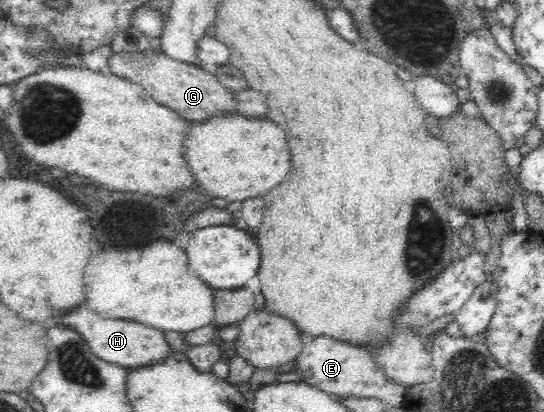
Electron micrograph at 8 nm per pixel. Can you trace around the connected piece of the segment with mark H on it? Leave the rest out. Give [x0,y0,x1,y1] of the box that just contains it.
[52,307,174,369]

